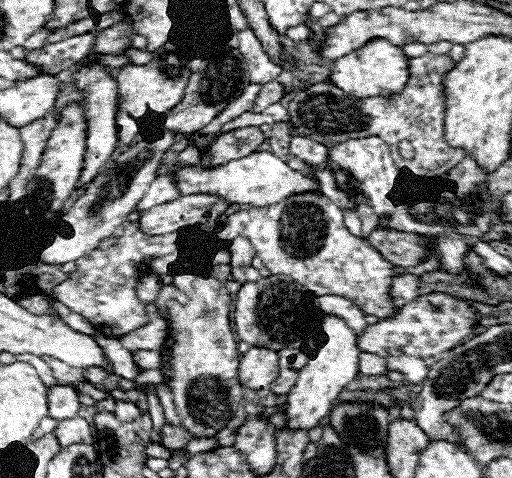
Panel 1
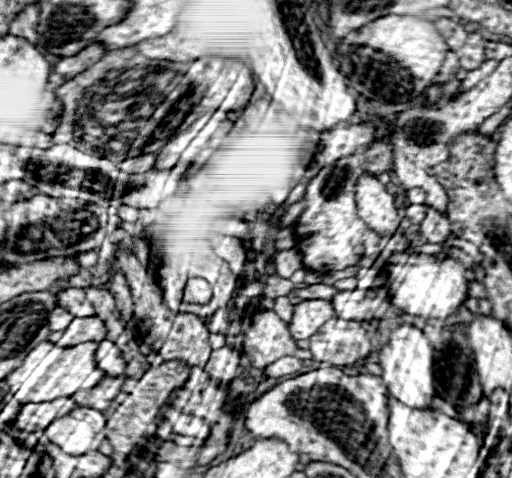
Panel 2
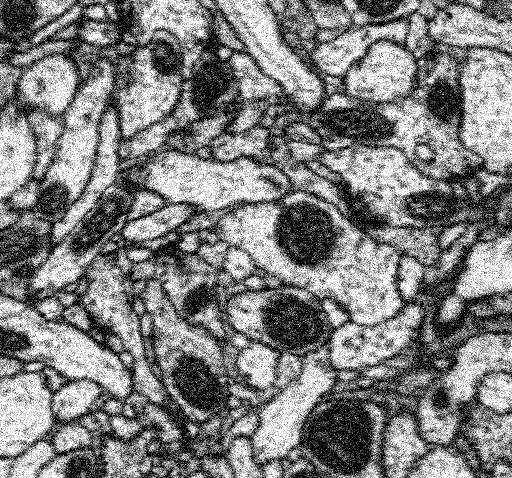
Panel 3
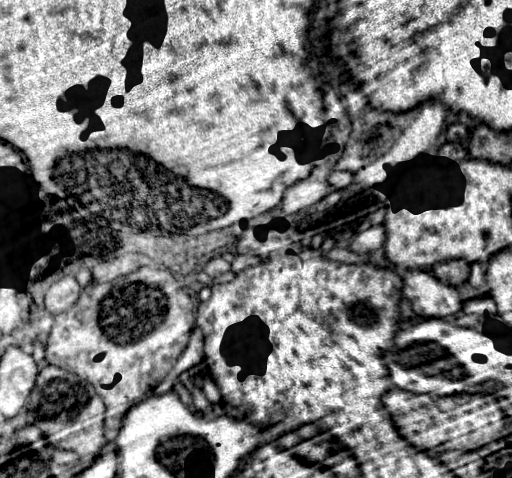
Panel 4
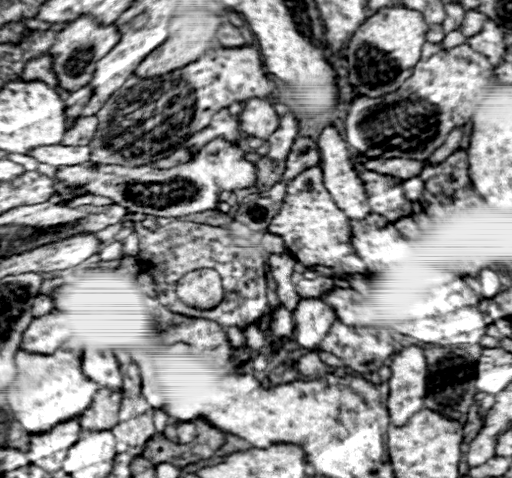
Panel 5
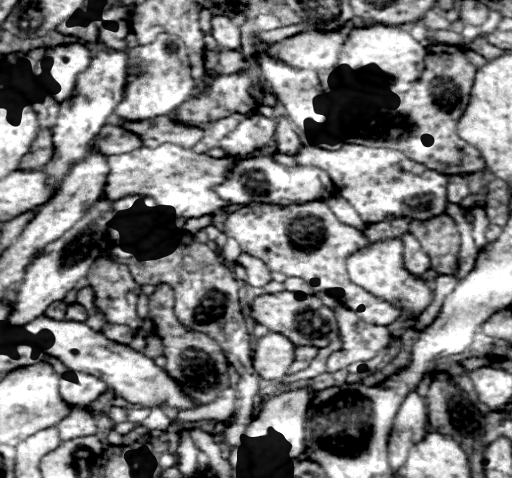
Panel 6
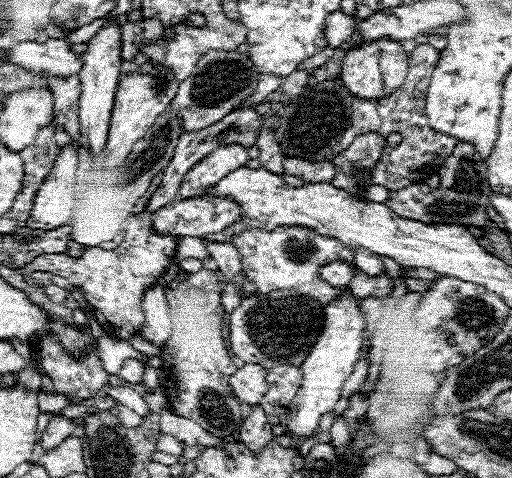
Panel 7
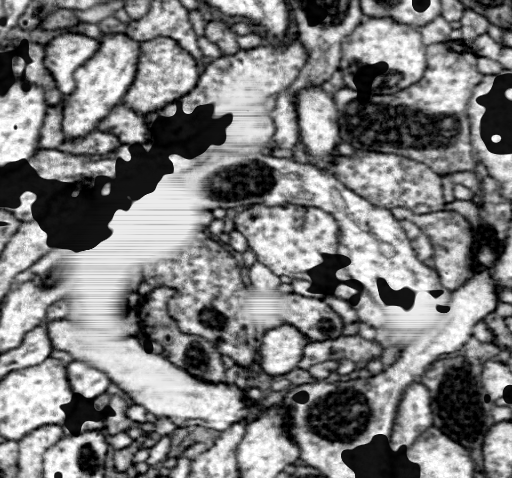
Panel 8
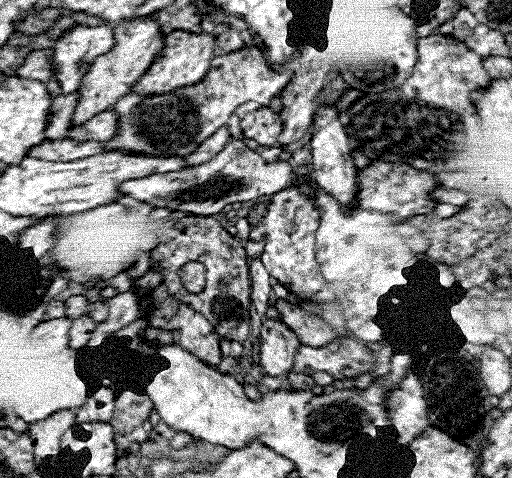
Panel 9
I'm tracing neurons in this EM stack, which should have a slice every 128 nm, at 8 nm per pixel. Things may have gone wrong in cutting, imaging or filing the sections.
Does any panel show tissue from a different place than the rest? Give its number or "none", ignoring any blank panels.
4

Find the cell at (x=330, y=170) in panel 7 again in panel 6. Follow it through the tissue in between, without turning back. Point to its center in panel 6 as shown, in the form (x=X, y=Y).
(x=288, y=142)

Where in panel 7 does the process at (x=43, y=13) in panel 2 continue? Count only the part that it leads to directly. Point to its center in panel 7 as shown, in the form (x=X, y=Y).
(x=20, y=120)

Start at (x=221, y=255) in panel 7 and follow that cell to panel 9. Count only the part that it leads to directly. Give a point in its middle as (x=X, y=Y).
(x=261, y=280)

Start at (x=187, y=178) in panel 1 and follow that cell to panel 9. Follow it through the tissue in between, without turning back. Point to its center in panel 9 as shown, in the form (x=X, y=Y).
(x=38, y=189)

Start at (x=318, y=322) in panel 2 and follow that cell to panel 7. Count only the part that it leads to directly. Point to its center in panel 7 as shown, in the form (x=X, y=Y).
(x=249, y=383)

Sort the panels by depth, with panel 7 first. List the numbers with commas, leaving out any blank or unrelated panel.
7, 1, 3, 6, 8, 9, 5, 2

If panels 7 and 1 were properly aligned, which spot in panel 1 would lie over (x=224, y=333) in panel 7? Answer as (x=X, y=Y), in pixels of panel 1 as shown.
(x=225, y=320)

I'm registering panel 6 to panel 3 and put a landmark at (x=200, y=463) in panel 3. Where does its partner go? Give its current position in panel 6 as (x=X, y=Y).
(x=197, y=460)

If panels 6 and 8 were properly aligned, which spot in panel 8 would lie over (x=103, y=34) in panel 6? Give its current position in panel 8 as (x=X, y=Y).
(x=103, y=34)

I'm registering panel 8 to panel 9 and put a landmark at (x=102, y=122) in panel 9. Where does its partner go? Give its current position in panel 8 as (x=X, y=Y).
(x=99, y=117)

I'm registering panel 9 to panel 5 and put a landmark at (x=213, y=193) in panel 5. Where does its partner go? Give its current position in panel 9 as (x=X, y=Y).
(x=224, y=194)

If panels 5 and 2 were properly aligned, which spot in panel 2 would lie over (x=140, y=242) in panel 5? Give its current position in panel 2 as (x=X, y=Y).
(x=132, y=246)

